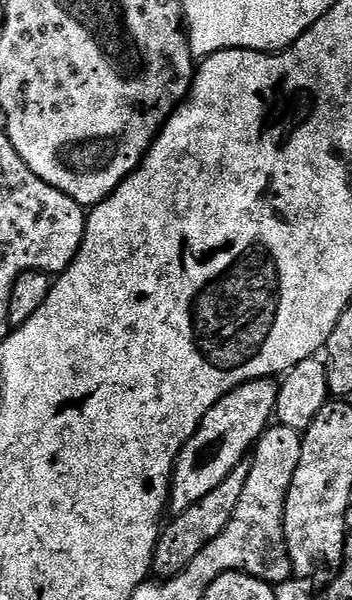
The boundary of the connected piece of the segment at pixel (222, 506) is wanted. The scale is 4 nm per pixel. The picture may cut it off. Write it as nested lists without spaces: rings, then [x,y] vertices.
[[[242,460],[236,470],[232,470],[232,474],[228,474],[228,478],[224,478],[224,482],[216,486],[216,490],[212,490],[212,494],[204,494],[204,498],[200,498],[196,506],[188,506],[188,510],[177,513],[173,517],[174,521],[171,524],[169,521],[159,531],[152,569],[155,577],[167,580],[180,574],[180,570],[184,570],[188,562],[192,562],[192,558],[196,558],[196,554],[200,554],[200,550],[204,550],[204,546],[212,542],[212,538],[220,538],[224,526],[228,526],[232,513],[236,511],[240,497],[244,495],[244,482],[248,482],[249,473],[250,460]]]

